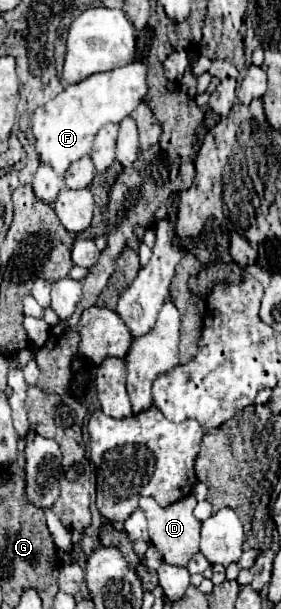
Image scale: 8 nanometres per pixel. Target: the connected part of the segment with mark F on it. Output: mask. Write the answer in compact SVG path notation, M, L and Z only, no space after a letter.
M134 60L116 70L92 74L90 78L68 86L62 94L52 98L52 102L36 108L32 116L32 134L40 164L52 166L56 174L64 178L72 162L90 154L92 140L104 124L122 122L144 100L148 90L146 74L148 66L142 60Z

